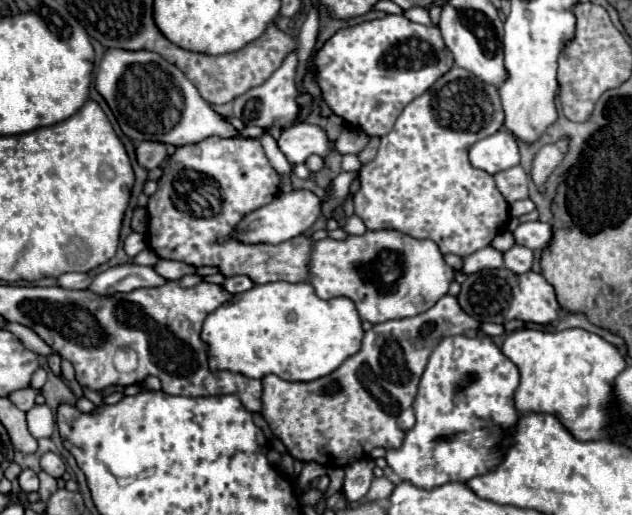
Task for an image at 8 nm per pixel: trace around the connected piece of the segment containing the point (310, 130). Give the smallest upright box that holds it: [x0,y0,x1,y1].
[277,122,331,164]

